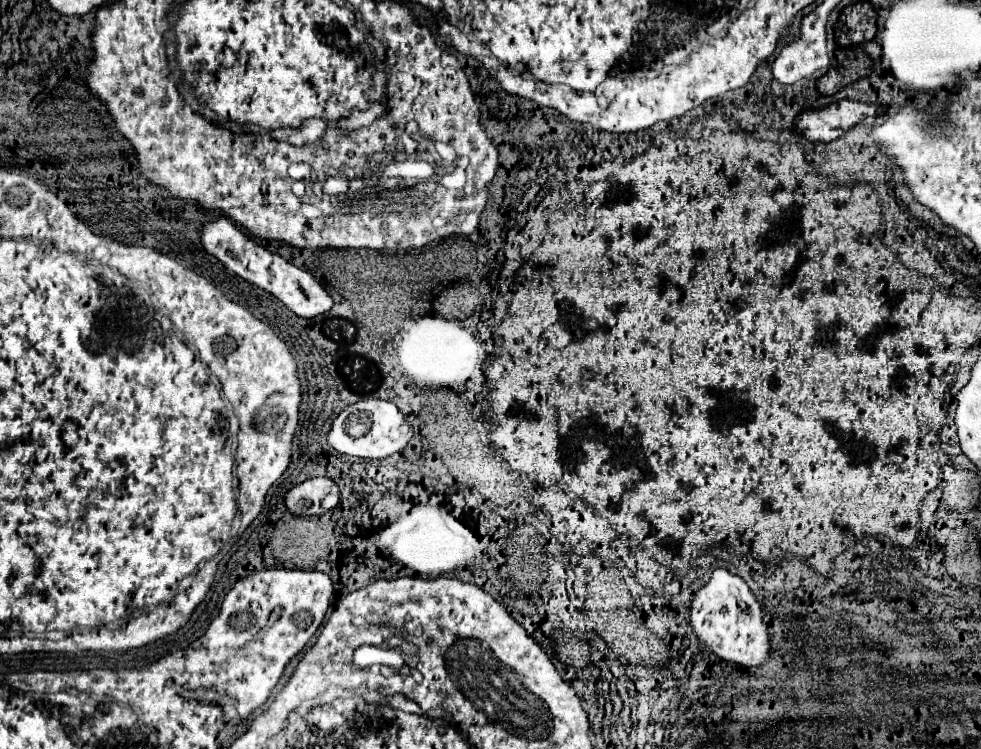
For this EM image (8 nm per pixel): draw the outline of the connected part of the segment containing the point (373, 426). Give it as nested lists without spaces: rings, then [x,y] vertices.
[[[366,398],[348,406],[332,424],[328,434],[328,442],[342,454],[368,458],[368,460],[382,460],[392,454],[402,452],[412,438],[412,426],[406,422],[404,414],[398,410],[394,402],[386,402],[380,398]]]

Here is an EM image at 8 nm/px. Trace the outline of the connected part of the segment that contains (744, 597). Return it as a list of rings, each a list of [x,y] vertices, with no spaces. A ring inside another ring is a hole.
[[[724,568],[714,570],[710,582],[694,594],[690,618],[698,638],[722,660],[740,664],[742,668],[756,668],[770,660],[770,632],[764,622],[762,604],[740,576]]]

